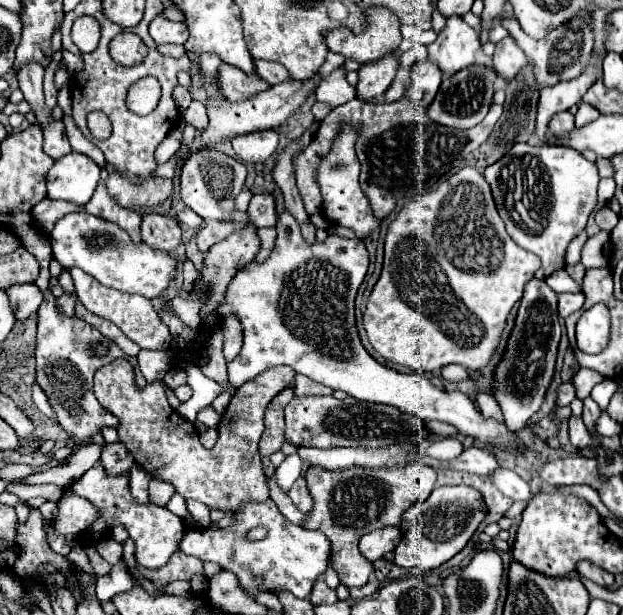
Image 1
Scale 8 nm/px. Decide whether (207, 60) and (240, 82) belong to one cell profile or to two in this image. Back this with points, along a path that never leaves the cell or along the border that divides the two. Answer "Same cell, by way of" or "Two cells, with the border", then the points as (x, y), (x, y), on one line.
Two cells, with the border (217, 86), (217, 81), (215, 80), (216, 73), (217, 70), (219, 70), (219, 66), (223, 62)

